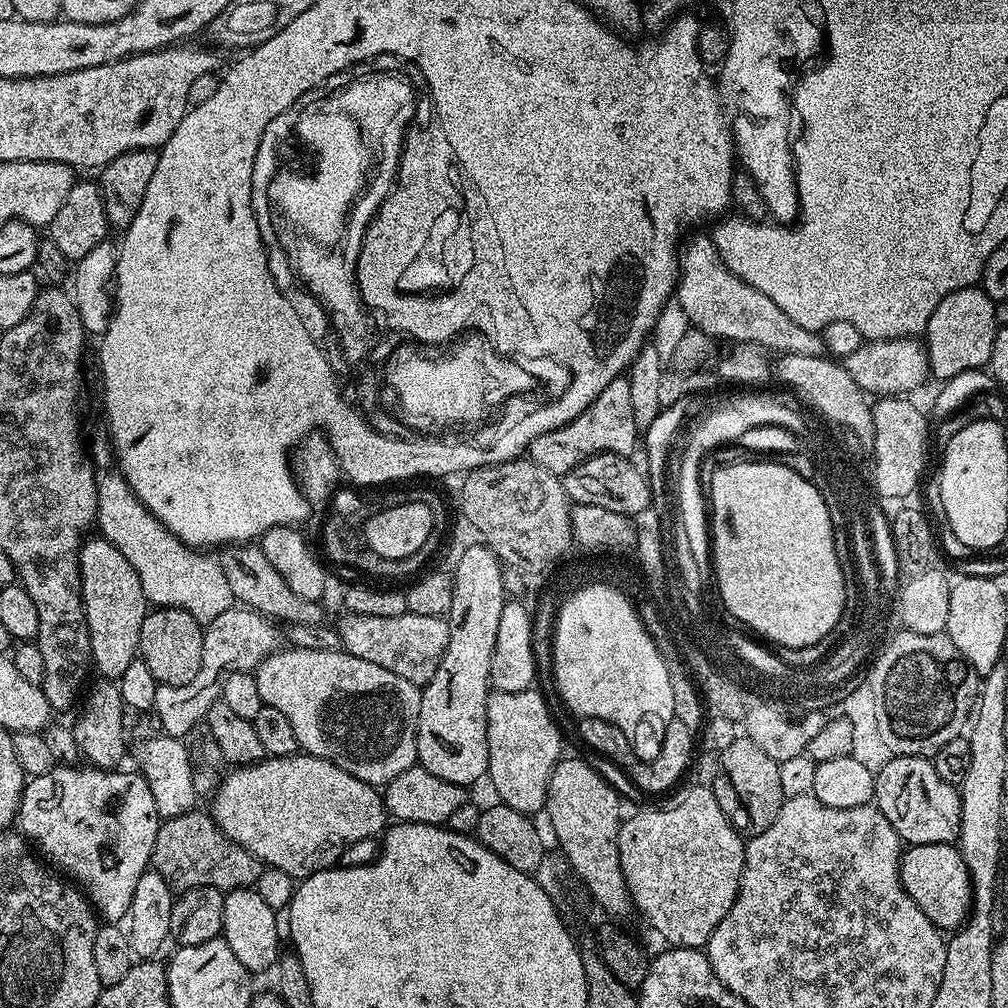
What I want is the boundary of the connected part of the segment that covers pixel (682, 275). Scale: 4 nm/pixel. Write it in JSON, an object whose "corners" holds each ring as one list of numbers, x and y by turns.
{"corners":[[711,235,692,236,686,244,687,240,678,256,680,271,674,300,680,303,693,329,705,332,717,341,756,344,774,354,825,355,821,333,806,330,806,326,798,326,798,322,786,318,784,311,776,303,770,302,766,294,754,290,754,286,735,276,722,262]]}

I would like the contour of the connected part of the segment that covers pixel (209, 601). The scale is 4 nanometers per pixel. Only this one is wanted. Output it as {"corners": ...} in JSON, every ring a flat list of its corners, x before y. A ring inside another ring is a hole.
{"corners":[[112,470,109,476,101,475,96,485,96,524,99,535,110,541,134,566,138,582,146,594,149,605,162,608,185,608,195,620,206,626,218,614,226,614,234,606,226,574,219,559,211,560,211,555,200,550,193,550,174,535,169,528,162,526,142,506,142,502,130,490,128,483,119,471]]}

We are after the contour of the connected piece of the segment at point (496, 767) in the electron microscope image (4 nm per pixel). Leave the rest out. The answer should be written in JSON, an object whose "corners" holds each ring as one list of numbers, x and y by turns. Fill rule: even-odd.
{"corners":[[535,687,527,688,521,692,497,692,492,690,489,691,488,701,486,702,486,734,488,735,487,783,492,783,492,788,496,791,495,799,499,801,499,803,510,806,519,812,527,812,529,814,536,814,536,811,539,813,541,809,543,809,546,798,548,797,548,783,552,777,552,772,562,759,562,753,560,753,560,728,556,725,556,720,552,717,552,712,548,709,548,704,544,701,543,694,536,691,537,689]]}

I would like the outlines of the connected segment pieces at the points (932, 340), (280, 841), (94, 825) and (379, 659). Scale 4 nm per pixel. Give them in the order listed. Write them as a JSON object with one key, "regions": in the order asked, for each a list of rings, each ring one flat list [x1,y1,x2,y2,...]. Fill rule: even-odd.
{"regions":[[[979,286,954,290,938,302,938,310,930,314,928,328,922,334,923,343,928,350,928,370,933,377,937,376,937,381,943,382,954,378,954,374,962,374,966,370,984,368,988,363,990,354,994,350,994,338,996,337,996,306,994,301,985,294,984,289]],[[268,756,259,764,236,766,231,771,221,779,211,797,212,819,229,838,238,842,238,846,257,856,261,864,282,870,297,882,323,868,333,867,347,848,371,836,379,837,390,820,383,797,373,785,354,778,354,774,342,770,342,766,334,766,334,762,317,756]],[[57,766,46,774,31,777,25,783,20,799,18,828,38,852,40,847,41,857,49,856,57,864,57,869,65,868,69,872,67,875,81,889,87,890,86,895,101,921,120,922,128,915,138,878,149,871,154,838,158,838,162,817,154,802,154,794,150,794,150,786,139,771,120,772,93,766,80,767]],[[410,611,394,618,344,614,338,631,343,651,354,654,354,658,366,658,366,662,374,662,374,666,382,666,382,670,390,670,390,674,398,674,398,678,406,678,406,682,417,686,426,685,434,678,434,670,438,670,438,662,442,662,448,641,448,621,444,616]]]}

